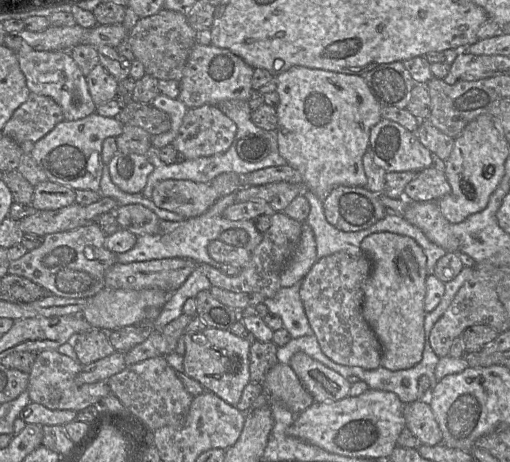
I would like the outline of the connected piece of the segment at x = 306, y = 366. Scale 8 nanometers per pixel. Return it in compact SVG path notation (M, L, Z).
M295 353L289 365L316 402L331 402L349 396L351 382L306 353Z

